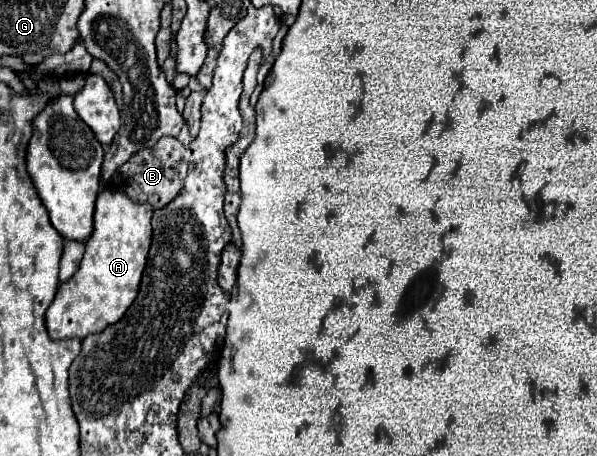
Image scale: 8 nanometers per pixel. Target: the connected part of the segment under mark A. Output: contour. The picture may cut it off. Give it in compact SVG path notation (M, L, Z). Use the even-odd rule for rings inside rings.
M103 190L97 200L95 200L95 230L91 238L87 240L83 260L79 264L79 270L69 282L63 282L55 294L53 304L49 306L45 314L47 322L47 332L53 340L63 340L63 338L85 338L89 334L99 334L107 326L119 322L127 308L133 304L137 292L139 292L139 282L141 274L147 262L147 252L151 244L151 214L153 208L149 204L135 204L129 200L127 194L113 192L113 190Z

